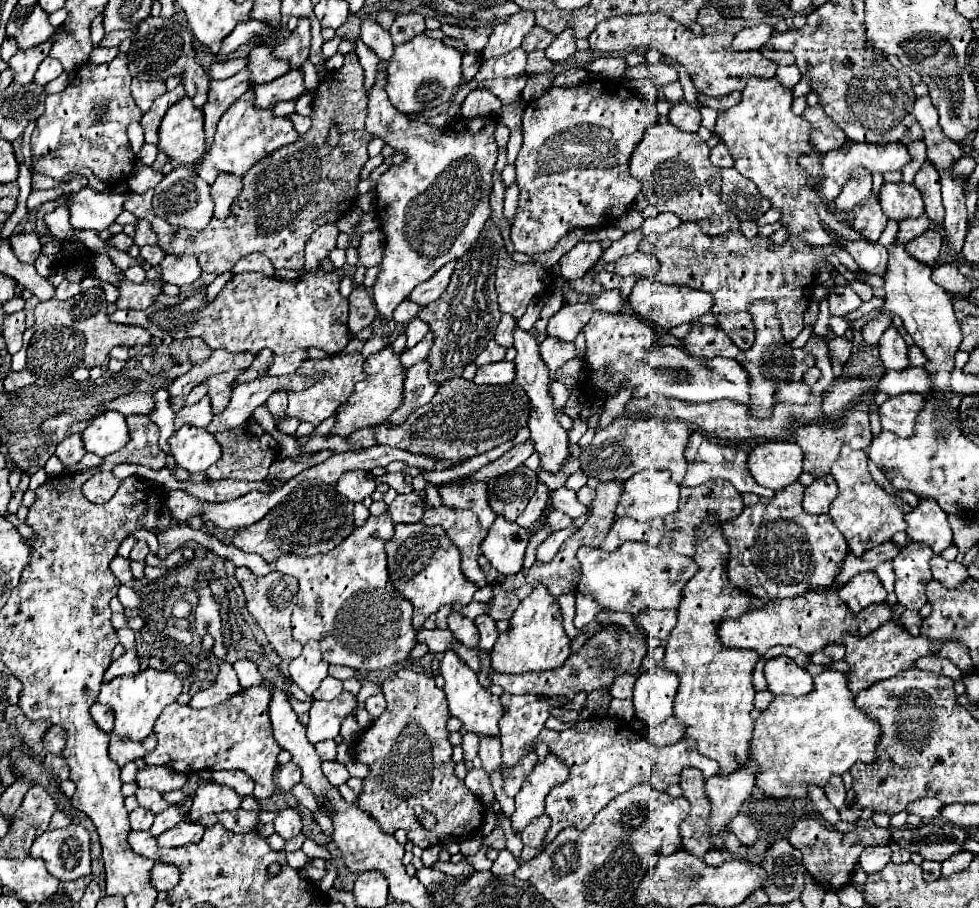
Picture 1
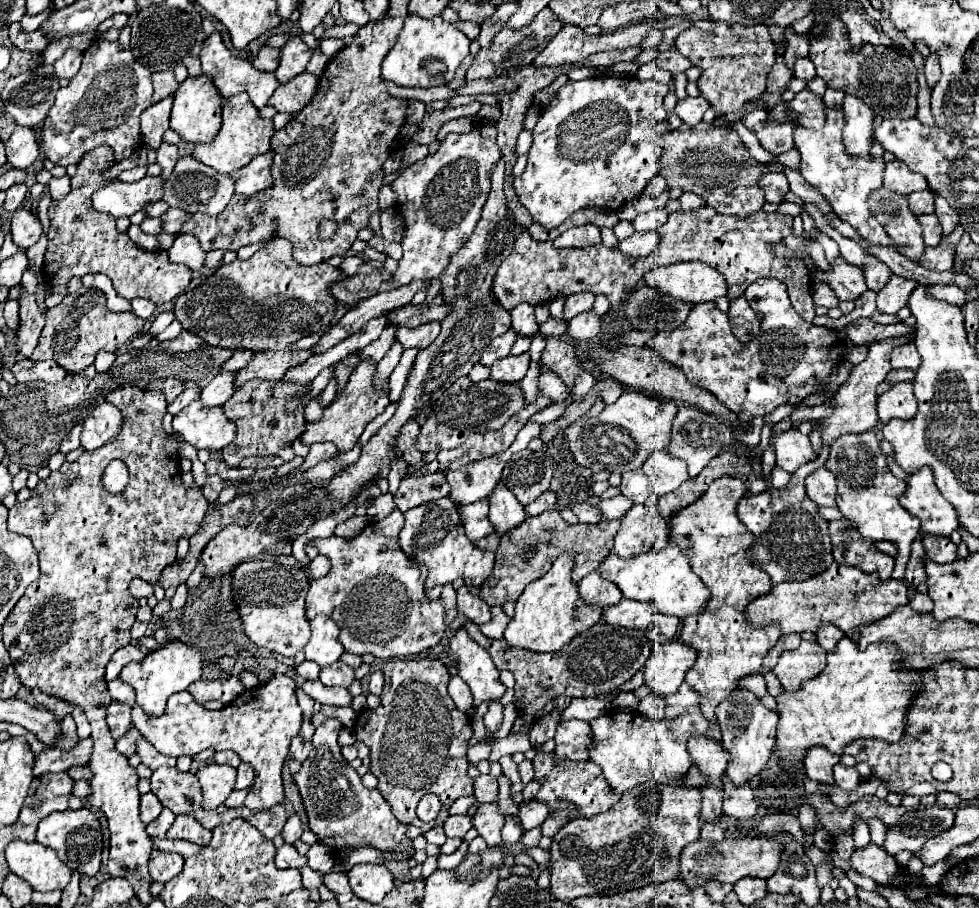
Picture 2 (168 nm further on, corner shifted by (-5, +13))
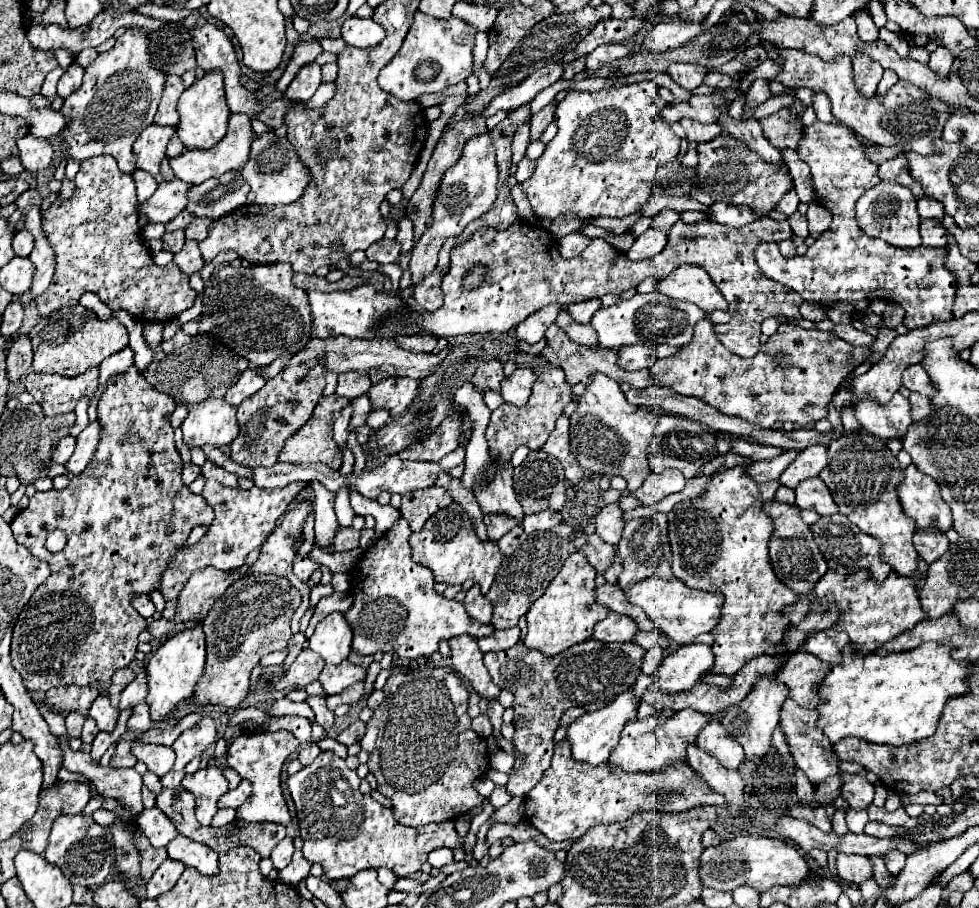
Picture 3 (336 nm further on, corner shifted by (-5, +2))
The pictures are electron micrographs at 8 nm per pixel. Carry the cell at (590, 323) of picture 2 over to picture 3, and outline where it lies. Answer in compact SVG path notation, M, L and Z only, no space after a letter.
M652 291L646 295L634 295L632 299L620 301L608 309L600 307L594 313L590 325L594 327L594 331L598 335L600 347L614 349L614 347L634 345L634 343L648 345L648 347L656 347L660 343L666 343L666 345L680 347L692 339L694 325L704 317L708 317L708 315L700 307L696 307L694 303L668 299L660 291Z

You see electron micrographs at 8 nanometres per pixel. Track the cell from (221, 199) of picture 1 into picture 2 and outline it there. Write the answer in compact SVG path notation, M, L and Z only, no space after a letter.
M268 150L262 156L256 156L248 166L232 172L230 176L236 180L236 192L252 196L256 192L262 192L266 188L272 188L272 166L274 152Z

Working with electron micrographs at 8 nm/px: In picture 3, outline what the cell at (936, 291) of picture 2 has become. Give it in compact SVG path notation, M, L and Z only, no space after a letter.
M814 121L810 127L804 131L804 139L798 143L798 155L802 161L808 163L812 169L812 183L814 183L814 193L816 201L824 205L826 209L832 211L832 227L830 231L822 233L814 245L808 247L808 253L802 257L782 257L778 251L776 243L762 243L760 249L756 249L756 263L762 269L762 273L790 289L802 295L806 301L820 303L828 309L840 309L846 313L852 311L866 311L868 305L874 299L888 299L894 303L900 303L906 309L904 325L908 329L924 327L936 321L948 321L952 319L952 303L956 295L956 281L952 279L952 273L944 269L944 249L928 249L928 247L916 247L916 249L898 249L882 239L874 239L864 235L864 231L858 227L856 217L854 217L854 205L858 197L868 191L870 187L878 185L880 179L876 175L878 165L874 165L866 151L864 145L858 141L856 133L842 123L822 123Z

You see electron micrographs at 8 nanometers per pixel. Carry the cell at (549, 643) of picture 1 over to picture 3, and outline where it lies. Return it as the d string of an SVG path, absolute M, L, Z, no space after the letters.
M572 553L560 573L552 579L540 599L536 599L528 613L528 633L522 643L528 649L538 649L544 655L558 655L560 651L592 637L594 625L608 615L608 607L594 603L594 567L582 553Z

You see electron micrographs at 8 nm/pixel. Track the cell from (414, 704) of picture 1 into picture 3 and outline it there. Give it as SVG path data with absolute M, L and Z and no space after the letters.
M414 669L410 673L392 673L384 685L384 703L374 709L374 715L372 719L366 723L366 733L364 737L360 739L360 747L370 755L368 759L368 769L376 775L378 779L378 791L388 797L392 801L392 811L394 811L394 817L406 825L406 827L422 827L422 825L428 825L428 823L444 823L444 821L454 821L456 817L464 815L468 809L480 805L484 801L484 797L474 789L474 781L484 775L488 771L488 753L486 753L486 741L476 735L472 729L470 729L470 717L466 713L466 707L468 707L468 689L466 685L462 683L462 679L452 673L450 669Z

